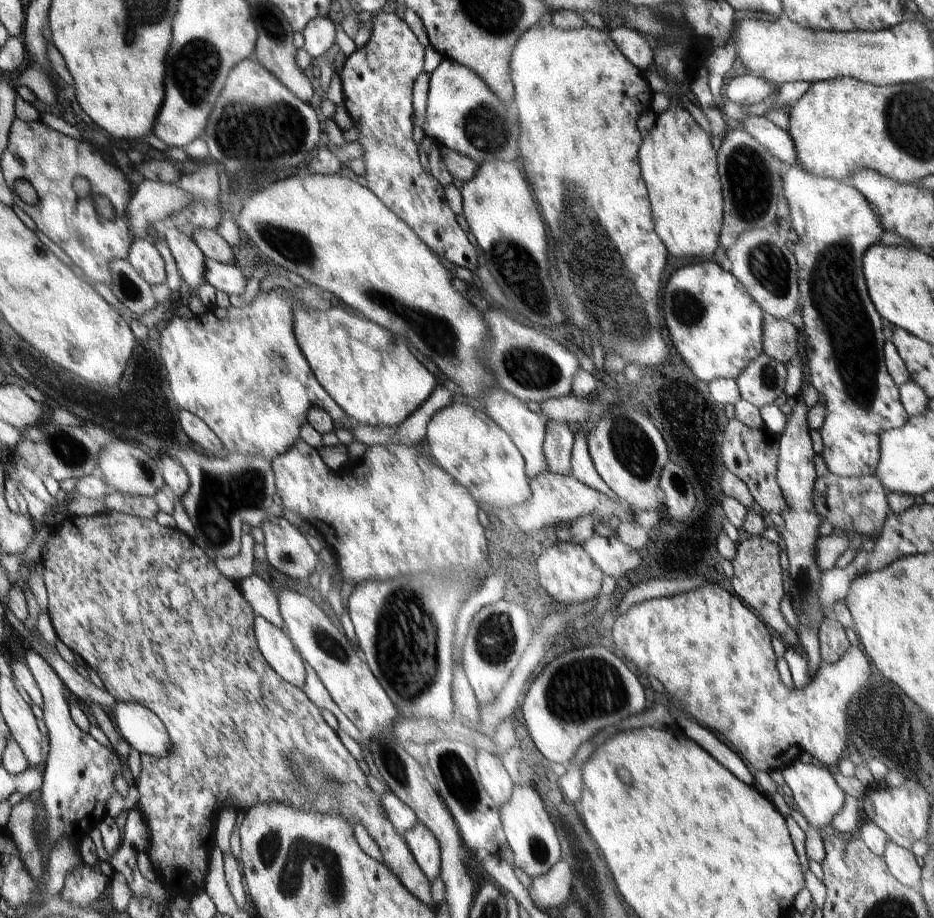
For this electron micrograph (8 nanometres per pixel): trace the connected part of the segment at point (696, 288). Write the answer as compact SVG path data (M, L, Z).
M713 260L678 268L666 284L664 316L672 346L702 382L737 379L763 353L764 313L738 279Z

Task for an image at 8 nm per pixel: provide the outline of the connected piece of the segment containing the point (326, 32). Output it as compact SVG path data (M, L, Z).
M328 16L313 18L301 33L304 38L303 48L311 57L321 56L327 52L336 39L334 24Z

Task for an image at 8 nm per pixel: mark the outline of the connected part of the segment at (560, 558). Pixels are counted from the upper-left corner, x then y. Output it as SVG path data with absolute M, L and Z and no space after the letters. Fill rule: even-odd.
M559 541L558 544L546 548L538 558L538 574L542 588L546 588L548 594L552 594L552 598L566 606L584 604L601 594L604 572L592 562L582 545Z

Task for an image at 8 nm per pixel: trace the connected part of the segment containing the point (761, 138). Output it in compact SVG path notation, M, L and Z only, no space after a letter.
M748 114L740 122L742 122L744 130L756 142L760 142L772 156L776 156L780 162L784 162L784 165L797 162L790 131L782 130L764 116L749 116Z

